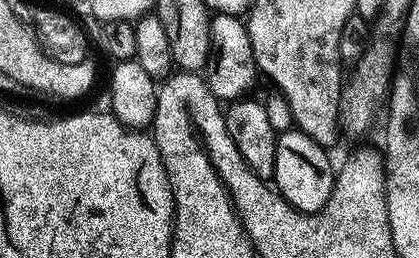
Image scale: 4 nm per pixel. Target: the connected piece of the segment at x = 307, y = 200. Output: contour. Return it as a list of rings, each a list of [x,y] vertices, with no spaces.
[[[299,129],[283,130],[277,135],[275,144],[275,172],[271,182],[278,194],[299,212],[318,214],[331,196],[335,177],[335,162],[329,159],[330,151],[315,144],[311,136]]]

